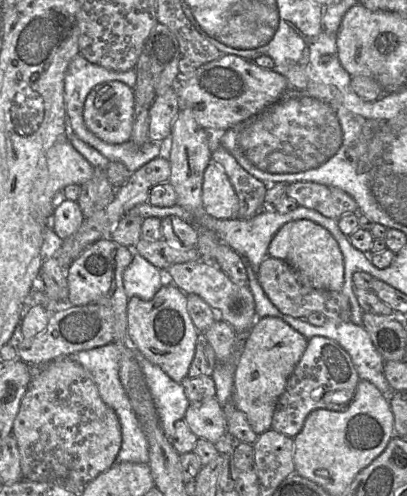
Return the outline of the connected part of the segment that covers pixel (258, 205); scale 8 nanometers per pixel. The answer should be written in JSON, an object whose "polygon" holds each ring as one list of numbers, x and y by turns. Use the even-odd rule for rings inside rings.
{"polygon":[[223,146,211,154,211,159,221,165,239,199,236,217,249,220,265,209,265,183,248,173]]}

